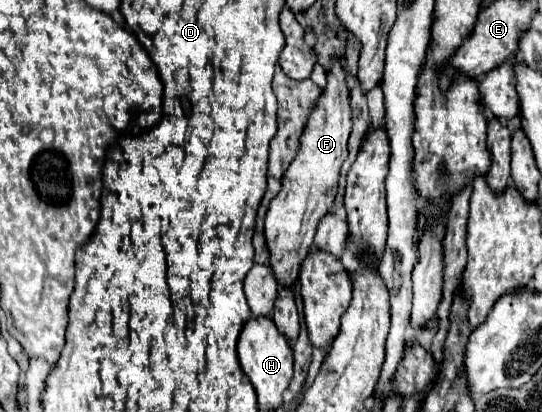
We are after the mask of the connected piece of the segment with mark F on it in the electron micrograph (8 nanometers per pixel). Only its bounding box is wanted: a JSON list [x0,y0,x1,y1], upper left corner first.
[265,58,351,342]

